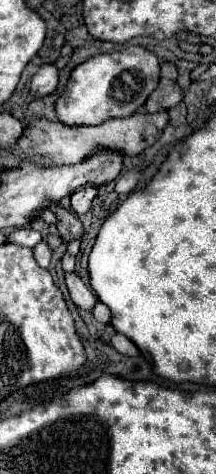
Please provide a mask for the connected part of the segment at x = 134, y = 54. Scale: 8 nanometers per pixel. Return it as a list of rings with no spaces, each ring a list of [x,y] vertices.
[[[127,46],[111,54],[97,54],[75,66],[69,76],[65,100],[57,100],[57,118],[67,126],[95,126],[109,118],[131,116],[145,104],[149,94],[159,84],[159,60],[153,52],[141,46]]]

